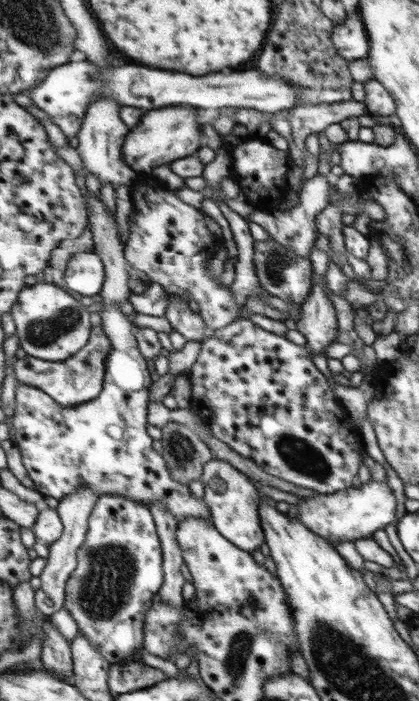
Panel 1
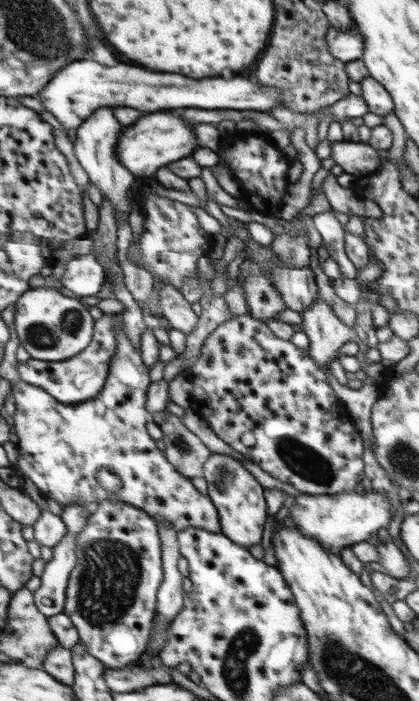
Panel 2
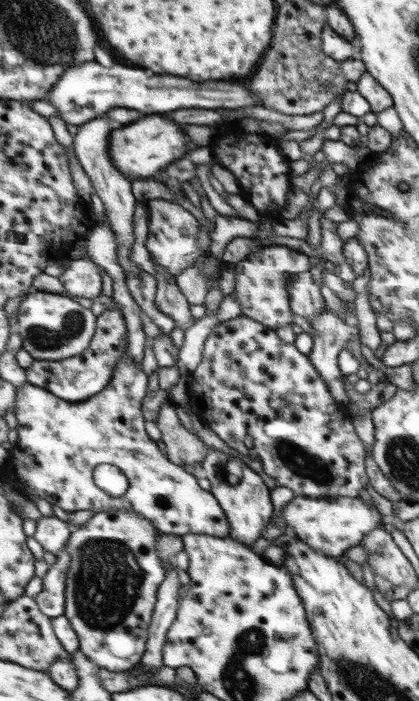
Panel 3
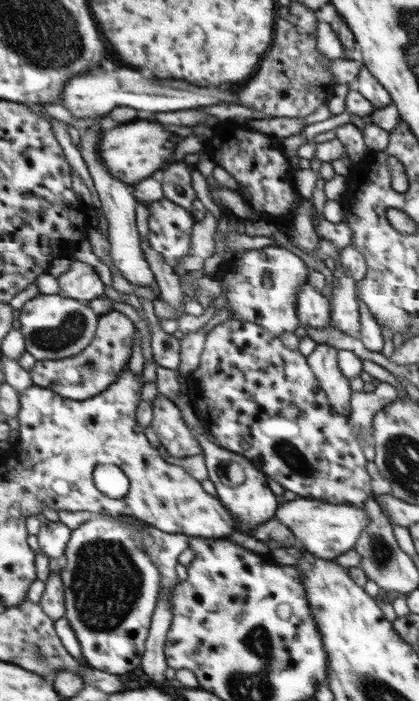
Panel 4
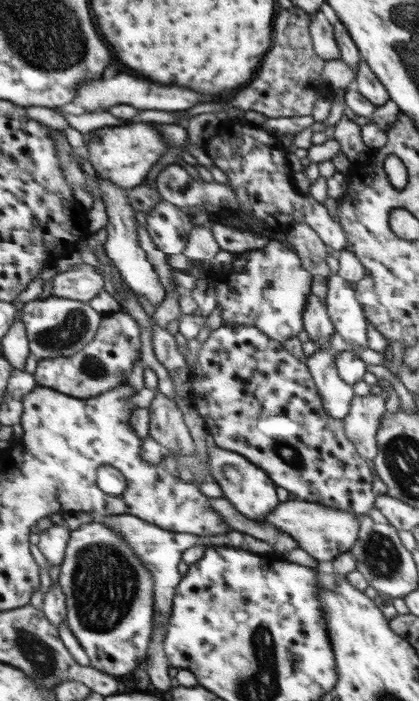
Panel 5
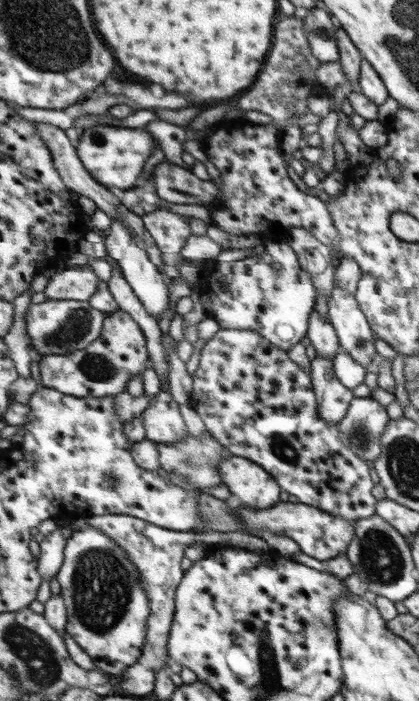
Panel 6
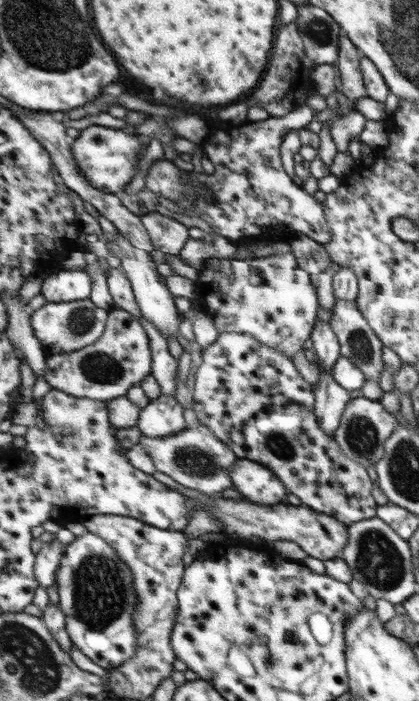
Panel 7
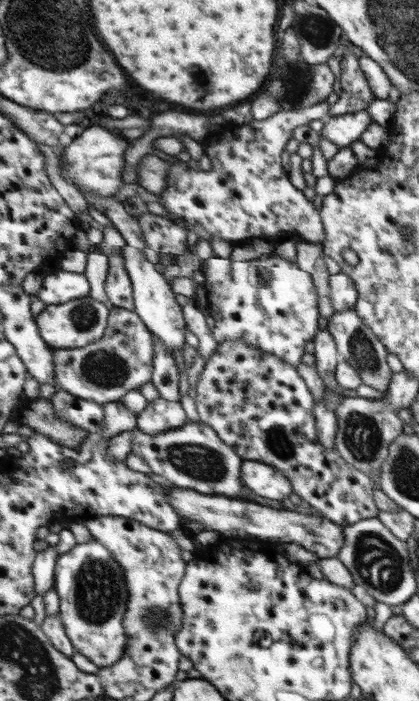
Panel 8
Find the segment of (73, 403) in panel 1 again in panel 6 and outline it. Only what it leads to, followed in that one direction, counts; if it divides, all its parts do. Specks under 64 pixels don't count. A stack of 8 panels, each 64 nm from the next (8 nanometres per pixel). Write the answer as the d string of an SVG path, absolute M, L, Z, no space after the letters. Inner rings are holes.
M124 310L108 313L102 336L85 350L78 350L68 355L54 354L43 356L40 359L40 377L41 384L47 388L63 391L63 394L70 394L77 398L103 398L104 396L118 396L127 392L129 383L137 377L144 375L148 370L147 362L150 361L150 352L148 351L148 342L141 328L141 325Z

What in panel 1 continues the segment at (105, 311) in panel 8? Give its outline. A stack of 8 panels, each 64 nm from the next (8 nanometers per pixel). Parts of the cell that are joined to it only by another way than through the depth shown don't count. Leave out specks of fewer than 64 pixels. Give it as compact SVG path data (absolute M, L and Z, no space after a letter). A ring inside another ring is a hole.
M42 280L22 290L11 315L22 349L27 355L43 360L57 362L74 356L88 345L93 333L92 313L87 306L66 288Z

